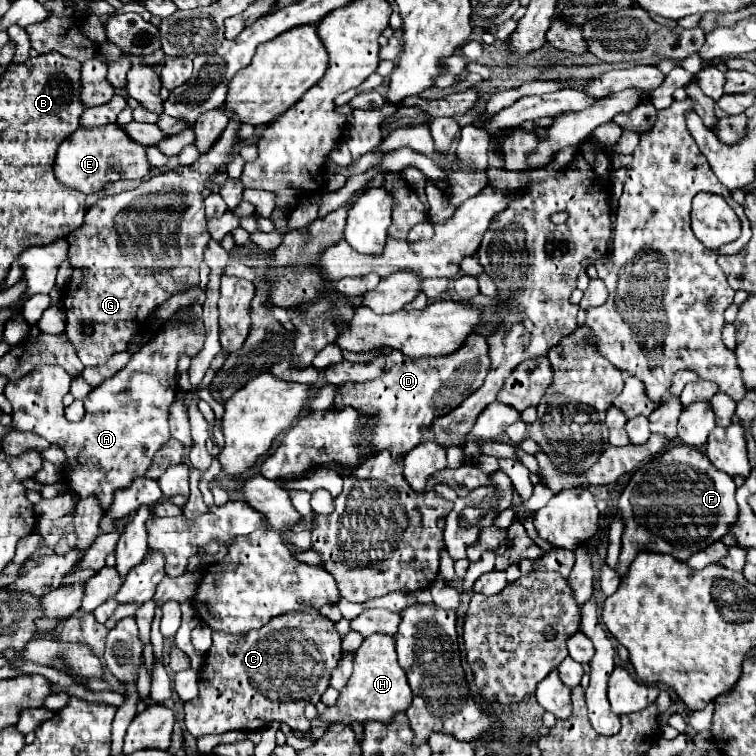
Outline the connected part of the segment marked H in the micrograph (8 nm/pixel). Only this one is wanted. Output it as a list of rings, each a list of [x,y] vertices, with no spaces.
[[[373,635],[363,639],[361,647],[355,651],[355,669],[347,685],[341,689],[339,699],[327,711],[321,713],[323,721],[331,723],[391,723],[393,717],[401,711],[407,711],[411,705],[411,689],[405,677],[405,671],[397,665],[397,653],[393,649],[393,637]]]

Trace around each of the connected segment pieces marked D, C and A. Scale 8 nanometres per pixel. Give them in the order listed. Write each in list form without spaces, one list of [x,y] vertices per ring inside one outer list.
[[[477,333],[473,337],[469,337],[469,341],[457,353],[451,353],[451,355],[445,355],[445,357],[409,359],[403,353],[391,351],[391,353],[387,353],[385,369],[383,369],[383,375],[379,379],[365,381],[365,383],[349,381],[349,383],[339,385],[333,409],[341,411],[341,409],[345,409],[349,405],[349,407],[357,409],[357,413],[361,417],[365,417],[361,421],[361,425],[367,427],[367,433],[365,431],[357,431],[355,433],[355,445],[357,447],[365,447],[365,445],[371,447],[367,457],[377,455],[383,449],[387,449],[393,459],[401,459],[413,447],[417,447],[423,441],[421,429],[429,429],[433,425],[433,417],[447,415],[449,411],[459,407],[473,391],[477,391],[481,387],[481,383],[485,381],[485,375],[489,373],[487,369],[489,369],[489,347],[487,347],[487,341],[483,339],[483,335],[477,335]]]
[[[309,611],[309,613],[289,613],[289,617],[275,617],[273,621],[269,621],[267,625],[263,625],[261,629],[255,629],[253,633],[247,633],[245,637],[233,637],[233,635],[225,635],[225,633],[213,633],[213,645],[211,649],[205,653],[205,663],[199,669],[199,695],[185,703],[185,727],[193,737],[201,737],[201,735],[221,735],[227,731],[261,731],[265,729],[267,723],[271,721],[279,721],[279,723],[287,723],[291,729],[299,731],[299,733],[307,733],[309,731],[309,721],[303,715],[303,709],[307,703],[317,703],[323,695],[323,691],[329,687],[329,679],[333,669],[337,667],[337,661],[341,659],[341,645],[339,645],[339,635],[333,629],[333,621],[321,617],[317,611]]]
[[[201,321],[195,325],[173,325],[161,331],[115,377],[103,381],[89,393],[83,401],[85,417],[79,423],[69,423],[61,405],[71,377],[57,367],[37,367],[37,371],[9,381],[5,387],[5,397],[13,405],[11,427],[15,431],[31,431],[51,445],[61,447],[67,459],[67,469],[61,471],[61,479],[67,481],[71,493],[79,499],[95,497],[101,509],[107,511],[115,491],[127,489],[137,475],[145,475],[153,455],[169,439],[167,415],[177,393],[177,359],[181,353],[195,357],[203,349],[203,343],[205,327]]]

